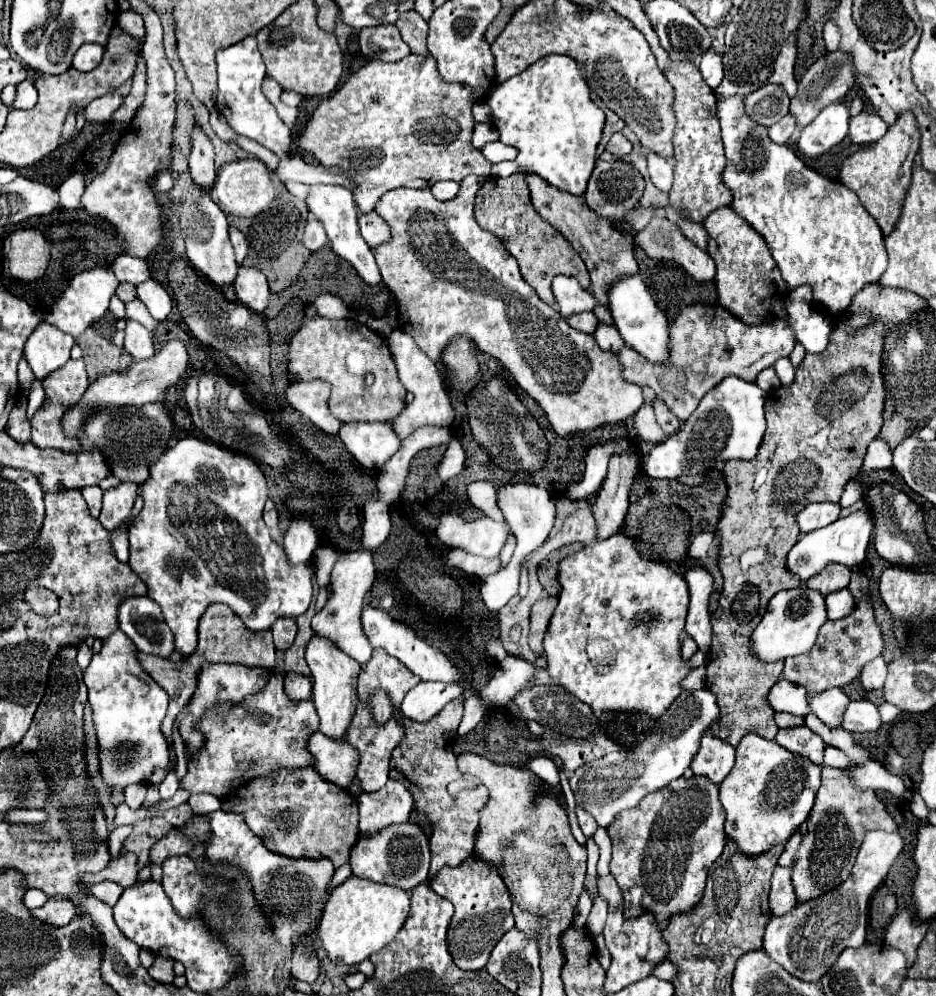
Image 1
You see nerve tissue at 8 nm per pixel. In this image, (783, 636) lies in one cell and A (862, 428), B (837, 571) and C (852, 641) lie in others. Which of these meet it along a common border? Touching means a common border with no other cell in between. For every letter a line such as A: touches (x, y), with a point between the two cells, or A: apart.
A: touches (759, 622)
B: touches (815, 589)
C: touches (811, 647)

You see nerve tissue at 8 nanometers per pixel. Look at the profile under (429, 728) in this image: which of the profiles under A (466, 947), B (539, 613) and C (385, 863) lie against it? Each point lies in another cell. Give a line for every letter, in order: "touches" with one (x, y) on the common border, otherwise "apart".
A: touches (450, 866)
B: apart
C: touches (430, 858)

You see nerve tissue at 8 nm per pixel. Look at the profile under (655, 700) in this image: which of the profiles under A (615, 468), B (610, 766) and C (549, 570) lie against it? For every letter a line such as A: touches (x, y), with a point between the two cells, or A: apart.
A: touches (608, 536)
B: touches (669, 705)
C: touches (558, 568)

